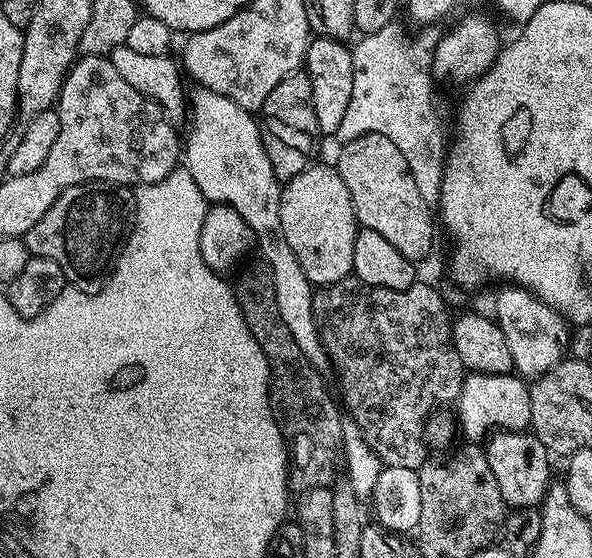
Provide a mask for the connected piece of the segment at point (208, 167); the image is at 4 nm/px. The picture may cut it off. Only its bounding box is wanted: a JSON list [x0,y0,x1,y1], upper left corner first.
[184,86,331,370]

